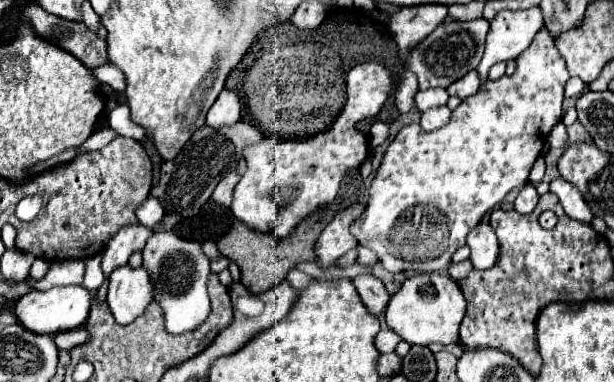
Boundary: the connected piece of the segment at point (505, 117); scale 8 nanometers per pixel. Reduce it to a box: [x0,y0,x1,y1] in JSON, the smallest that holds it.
[350,27,570,273]

